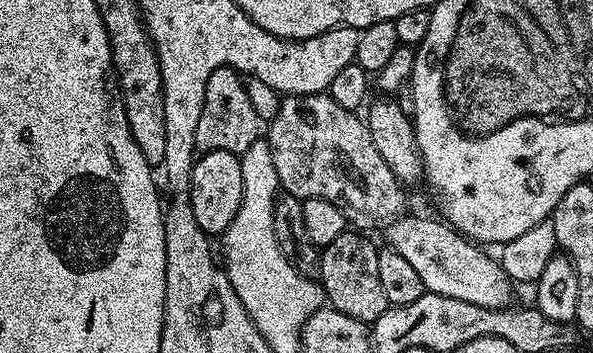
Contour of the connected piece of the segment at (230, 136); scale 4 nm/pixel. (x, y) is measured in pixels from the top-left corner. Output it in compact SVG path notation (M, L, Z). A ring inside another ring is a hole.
M229 66L212 70L212 78L208 78L208 90L204 90L204 110L196 126L197 151L204 153L224 150L241 154L260 138L258 127L260 121L256 110L252 108L246 80L235 68Z

